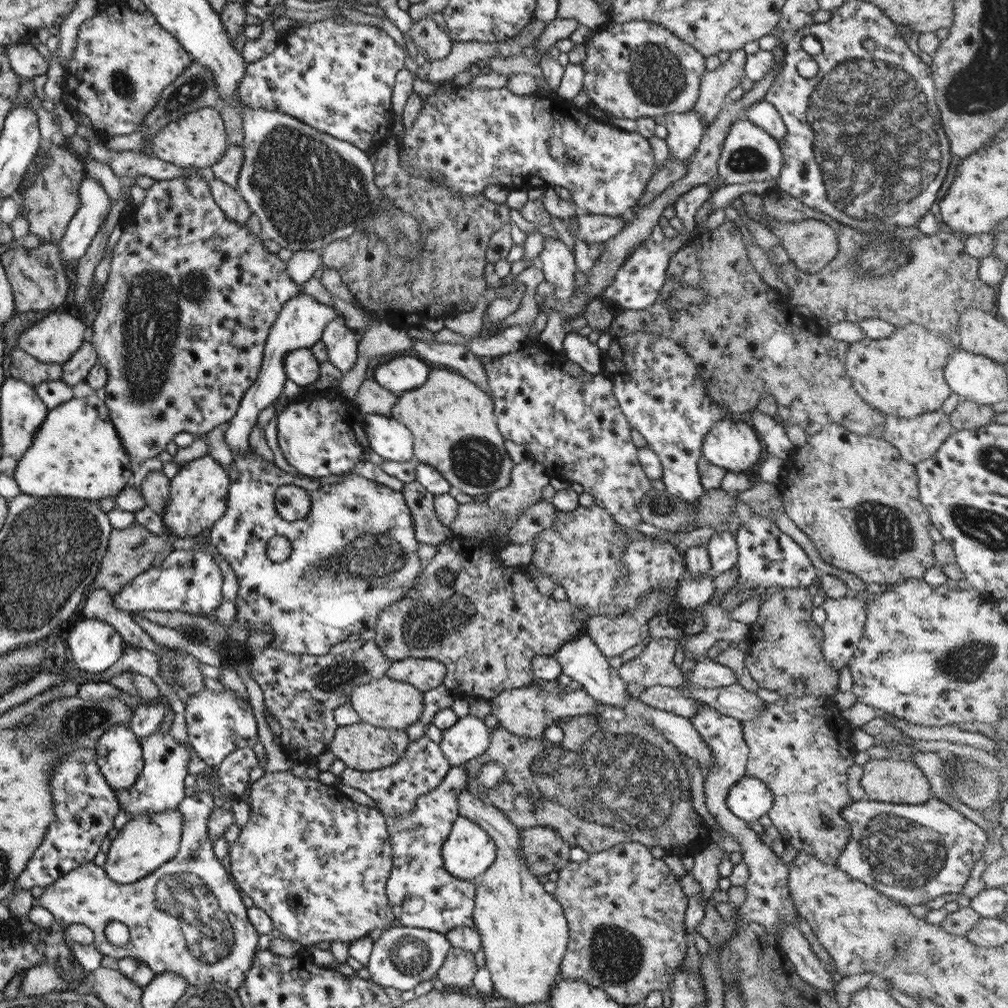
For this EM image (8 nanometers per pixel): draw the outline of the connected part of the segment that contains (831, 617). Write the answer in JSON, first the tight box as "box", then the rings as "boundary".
{"box":[820,594,866,671],"boundary":[[[848,594],[841,599],[824,598],[821,608],[825,612],[825,621],[820,627],[823,635],[821,656],[833,670],[839,671],[848,665],[863,634],[866,601]]]}

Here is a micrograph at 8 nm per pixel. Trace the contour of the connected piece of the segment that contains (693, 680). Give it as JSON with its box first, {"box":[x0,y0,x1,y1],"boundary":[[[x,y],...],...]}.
{"box":[675,660,736,695],"boundary":[[[700,660],[694,664],[694,669],[682,676],[684,686],[675,687],[675,690],[687,695],[693,688],[719,688],[736,683],[734,672],[721,664],[711,660]]]}

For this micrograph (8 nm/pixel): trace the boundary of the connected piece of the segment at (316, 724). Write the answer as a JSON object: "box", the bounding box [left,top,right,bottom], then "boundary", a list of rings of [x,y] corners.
{"box":[249,639,392,761],"boundary":[[[357,639],[335,643],[328,652],[322,655],[306,655],[289,653],[277,647],[265,646],[261,652],[253,656],[249,666],[250,678],[262,690],[265,710],[268,716],[275,718],[281,728],[280,746],[293,761],[309,756],[318,757],[328,749],[335,729],[338,727],[333,720],[333,709],[349,702],[353,687],[365,684],[373,679],[382,678],[392,661],[377,648],[377,644]]]}

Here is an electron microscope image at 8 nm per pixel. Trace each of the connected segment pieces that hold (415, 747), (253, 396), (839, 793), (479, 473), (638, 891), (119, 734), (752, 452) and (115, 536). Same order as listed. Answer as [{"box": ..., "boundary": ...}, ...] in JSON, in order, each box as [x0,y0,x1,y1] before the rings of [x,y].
[{"box":[337,734,449,817],"boundary":[[[423,734],[409,741],[405,752],[393,764],[367,772],[345,767],[337,778],[339,784],[357,789],[373,799],[375,805],[379,807],[379,812],[383,811],[385,815],[391,817],[403,817],[411,813],[413,803],[418,796],[431,792],[441,783],[448,768],[449,764],[439,745]]]},{"box":[224,290,339,454],"boundary":[[[302,290],[297,296],[285,300],[285,304],[282,304],[281,310],[267,334],[259,372],[253,384],[243,394],[235,415],[224,425],[225,443],[233,454],[242,454],[249,447],[248,435],[256,424],[258,414],[283,393],[283,384],[287,380],[283,368],[285,354],[291,350],[297,350],[297,348],[309,349],[317,340],[320,340],[325,325],[329,321],[339,318],[338,312],[333,307],[317,302]]]},{"box":[740,696,855,865],"boundary":[[[780,696],[781,702],[764,702],[763,710],[757,717],[740,722],[743,740],[748,748],[744,774],[761,780],[773,794],[774,802],[766,815],[783,842],[798,851],[814,856],[822,863],[833,865],[850,835],[850,826],[842,817],[842,810],[853,802],[847,793],[849,783],[847,770],[855,762],[849,730],[835,708],[829,711],[825,697]]]},{"box":[390,368,513,499],"boundary":[[[447,368],[431,369],[427,380],[411,391],[398,395],[397,403],[391,408],[390,417],[398,421],[412,437],[413,459],[427,464],[443,477],[453,491],[458,491],[476,499],[484,497],[488,492],[502,489],[509,484],[513,462],[509,459],[503,438],[498,432],[492,400],[470,380]]]},{"box":[551,841,688,1005],"boundary":[[[625,841],[619,842],[609,849],[601,850],[601,852],[591,853],[583,862],[565,863],[563,867],[557,871],[559,877],[555,882],[555,890],[551,894],[552,898],[560,905],[564,918],[568,926],[568,942],[563,958],[561,958],[561,966],[559,966],[560,974],[565,980],[583,980],[585,984],[599,988],[606,992],[607,996],[618,1002],[620,1005],[638,1004],[651,991],[662,991],[669,988],[673,981],[673,971],[677,967],[677,963],[684,960],[687,948],[686,934],[683,928],[684,913],[687,907],[688,898],[683,895],[680,888],[679,878],[675,877],[662,859],[654,858],[649,852],[649,848],[638,842]]]},{"box":[95,723,143,790],"boundary":[[[114,723],[95,742],[95,763],[107,784],[127,790],[143,768],[141,747],[128,726]]]},{"box":[701,417,761,473],"boundary":[[[744,417],[717,422],[702,441],[701,456],[727,472],[744,473],[759,462],[761,446]]]},{"box":[87,522,174,595],"boundary":[[[132,522],[123,530],[113,529],[108,537],[107,548],[101,564],[98,568],[96,577],[91,582],[87,590],[103,588],[105,591],[113,595],[127,584],[134,576],[145,572],[151,567],[151,561],[155,558],[155,554],[162,552],[173,552],[174,548],[171,543],[163,537],[151,535],[147,530],[139,527]]]}]

